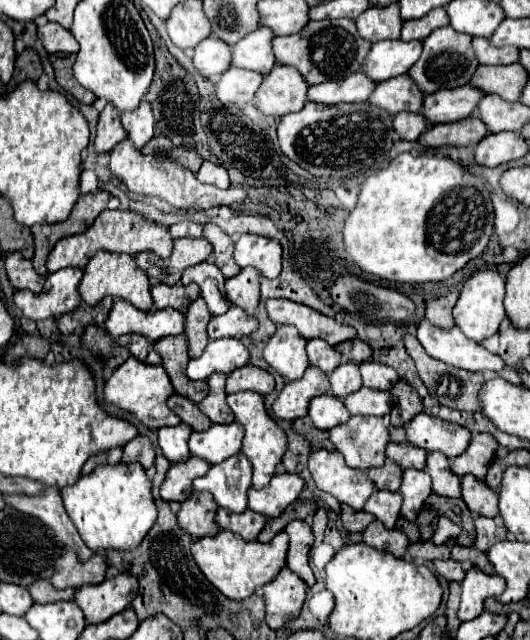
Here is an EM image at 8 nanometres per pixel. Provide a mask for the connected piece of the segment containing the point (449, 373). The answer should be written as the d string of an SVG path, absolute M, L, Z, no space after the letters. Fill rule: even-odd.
M412 334L404 336L404 344L406 344L408 354L416 362L418 374L420 374L422 382L426 384L432 398L436 398L440 404L444 404L448 408L456 408L456 410L466 410L466 412L468 410L470 412L480 410L478 394L480 394L480 390L482 390L482 386L486 382L484 374L468 374L466 370L456 370L454 366L446 366L444 362L436 362L434 358L428 358L428 354L424 354L424 348L418 344L418 338L412 336Z

